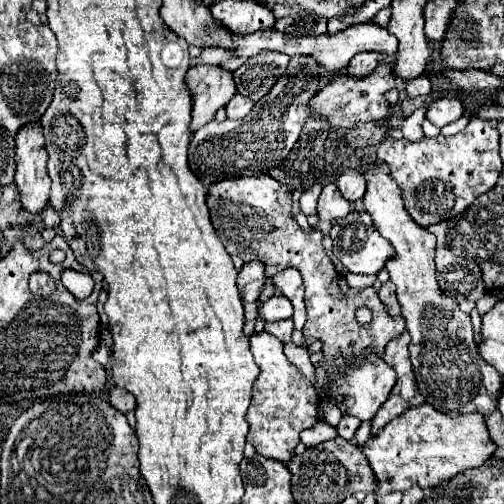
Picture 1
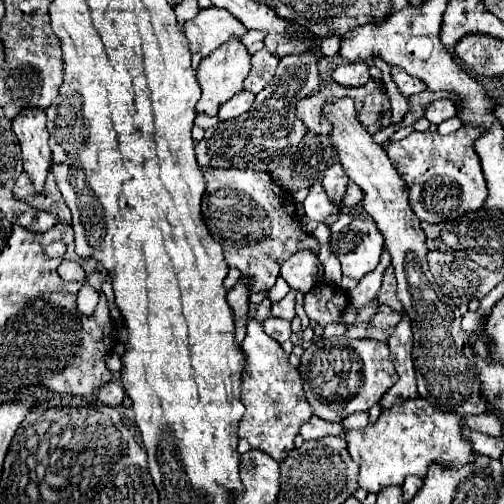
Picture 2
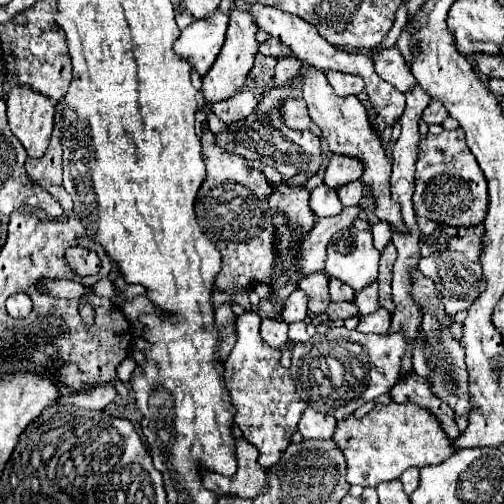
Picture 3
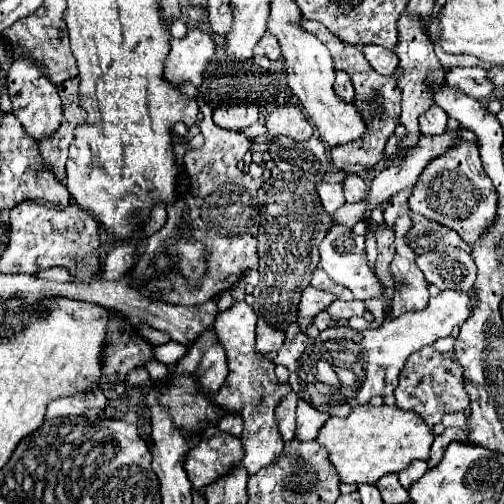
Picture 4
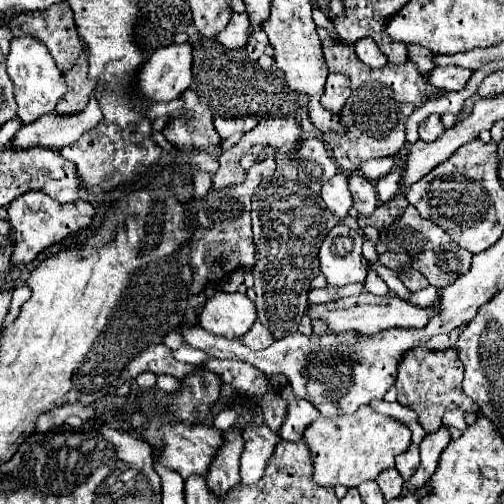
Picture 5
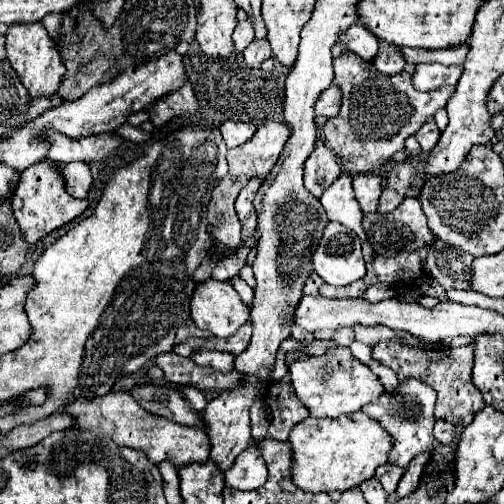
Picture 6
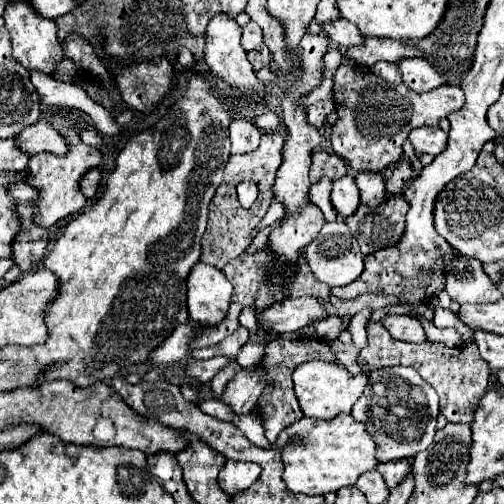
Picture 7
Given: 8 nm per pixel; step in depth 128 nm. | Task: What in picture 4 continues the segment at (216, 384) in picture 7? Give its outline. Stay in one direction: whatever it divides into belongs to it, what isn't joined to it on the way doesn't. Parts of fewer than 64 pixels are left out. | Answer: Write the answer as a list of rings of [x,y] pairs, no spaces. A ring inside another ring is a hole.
[[[168,342],[164,346],[154,346],[154,356],[156,356],[156,360],[164,362],[166,366],[174,366],[186,354],[186,350],[188,348],[180,342]]]

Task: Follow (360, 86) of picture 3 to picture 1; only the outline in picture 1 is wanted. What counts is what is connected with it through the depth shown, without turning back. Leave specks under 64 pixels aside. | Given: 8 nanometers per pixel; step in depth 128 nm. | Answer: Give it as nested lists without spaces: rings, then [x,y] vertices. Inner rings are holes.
[[[362,52],[358,56],[354,56],[354,60],[348,64],[346,74],[348,76],[368,76],[368,72],[374,72],[374,68],[378,66],[380,56],[376,52]]]

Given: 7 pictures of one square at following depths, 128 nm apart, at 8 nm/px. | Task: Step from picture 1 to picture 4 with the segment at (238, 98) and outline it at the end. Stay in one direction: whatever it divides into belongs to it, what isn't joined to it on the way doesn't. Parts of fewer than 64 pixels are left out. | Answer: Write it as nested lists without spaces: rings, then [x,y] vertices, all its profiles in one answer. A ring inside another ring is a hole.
[[[224,104],[224,108],[214,108],[214,124],[224,130],[244,130],[260,120],[258,104]]]

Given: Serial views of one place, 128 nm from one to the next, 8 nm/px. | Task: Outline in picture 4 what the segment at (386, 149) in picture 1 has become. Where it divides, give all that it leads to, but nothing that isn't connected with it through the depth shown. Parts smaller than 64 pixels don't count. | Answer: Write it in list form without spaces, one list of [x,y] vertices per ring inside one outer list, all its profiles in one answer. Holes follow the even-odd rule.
[[[460,140],[454,148],[424,168],[420,180],[412,188],[410,210],[452,228],[470,246],[488,232],[488,226],[492,226],[492,220],[496,218],[496,188],[492,188],[492,180],[484,176],[476,142]]]

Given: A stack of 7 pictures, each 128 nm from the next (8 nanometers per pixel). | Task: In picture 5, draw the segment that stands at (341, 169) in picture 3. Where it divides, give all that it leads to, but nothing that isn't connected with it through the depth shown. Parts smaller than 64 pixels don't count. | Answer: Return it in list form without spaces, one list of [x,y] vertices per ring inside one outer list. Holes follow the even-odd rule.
[[[318,28],[322,46],[324,46],[324,56],[330,72],[344,74],[352,82],[352,94],[346,100],[342,114],[340,114],[340,124],[348,128],[344,136],[336,132],[326,132],[324,142],[332,150],[332,158],[336,164],[346,170],[346,172],[356,172],[360,170],[362,162],[370,158],[382,158],[382,156],[394,156],[398,154],[404,144],[406,144],[406,120],[410,114],[426,104],[432,98],[440,98],[446,92],[442,88],[432,88],[420,72],[416,72],[416,64],[408,60],[408,64],[386,64],[384,68],[370,68],[358,60],[354,54],[354,48],[344,44],[344,42],[332,42],[328,36],[326,28]],[[428,92],[436,92],[436,96],[428,96]]]

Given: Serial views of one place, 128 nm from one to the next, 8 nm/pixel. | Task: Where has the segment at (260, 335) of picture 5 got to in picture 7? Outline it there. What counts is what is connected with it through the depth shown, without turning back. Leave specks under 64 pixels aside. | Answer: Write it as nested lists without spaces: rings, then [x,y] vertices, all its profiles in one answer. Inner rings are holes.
[[[238,328],[234,334],[226,336],[222,342],[218,342],[216,346],[212,348],[204,348],[204,350],[192,350],[192,356],[198,358],[198,360],[204,360],[204,358],[212,358],[212,356],[228,356],[228,358],[234,358],[238,354],[238,350],[248,342],[248,330],[246,328]]]

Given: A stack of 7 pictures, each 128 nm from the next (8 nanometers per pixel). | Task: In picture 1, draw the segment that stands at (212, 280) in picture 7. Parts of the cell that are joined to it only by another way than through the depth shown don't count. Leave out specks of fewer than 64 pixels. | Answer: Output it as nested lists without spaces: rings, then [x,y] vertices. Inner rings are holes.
[[[254,332],[250,336],[250,350],[254,354],[254,362],[260,366],[260,376],[254,382],[252,400],[246,412],[246,420],[250,424],[246,442],[250,442],[262,456],[286,462],[300,442],[298,434],[304,428],[312,428],[316,424],[320,398],[312,382],[288,362],[282,346],[284,344],[272,338],[268,332]]]

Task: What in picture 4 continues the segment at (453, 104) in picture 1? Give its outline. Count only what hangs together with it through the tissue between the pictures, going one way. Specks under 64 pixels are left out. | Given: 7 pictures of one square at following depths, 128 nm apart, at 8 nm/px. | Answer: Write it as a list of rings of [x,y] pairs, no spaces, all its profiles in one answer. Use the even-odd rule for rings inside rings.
[[[436,104],[420,116],[420,134],[444,134],[446,132],[448,114]]]

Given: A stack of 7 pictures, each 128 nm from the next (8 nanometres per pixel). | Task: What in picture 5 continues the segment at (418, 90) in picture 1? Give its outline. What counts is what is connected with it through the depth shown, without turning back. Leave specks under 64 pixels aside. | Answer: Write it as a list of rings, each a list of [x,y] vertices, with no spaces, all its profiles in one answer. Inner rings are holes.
[[[356,40],[354,50],[356,50],[356,56],[358,56],[366,66],[372,66],[372,68],[382,68],[382,66],[386,66],[386,56],[378,50],[378,46],[376,46],[374,40]]]

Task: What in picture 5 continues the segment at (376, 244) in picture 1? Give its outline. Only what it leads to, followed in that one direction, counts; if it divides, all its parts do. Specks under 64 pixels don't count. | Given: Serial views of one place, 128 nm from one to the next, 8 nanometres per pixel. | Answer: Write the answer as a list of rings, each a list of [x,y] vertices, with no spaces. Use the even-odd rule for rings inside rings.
[[[344,224],[334,226],[320,248],[320,270],[330,286],[364,282],[368,260],[362,256],[362,238]],[[429,285],[428,288],[422,289],[418,292],[413,292],[412,296],[407,301],[416,306],[427,307],[435,303],[439,294],[440,289]]]

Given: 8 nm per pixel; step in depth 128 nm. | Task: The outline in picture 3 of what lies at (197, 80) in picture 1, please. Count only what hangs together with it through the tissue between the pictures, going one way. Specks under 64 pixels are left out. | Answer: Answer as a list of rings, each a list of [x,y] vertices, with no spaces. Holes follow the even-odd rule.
[[[232,10],[230,12],[226,42],[224,42],[214,66],[210,68],[210,72],[202,80],[202,94],[204,94],[204,100],[208,104],[234,96],[234,92],[244,84],[244,78],[254,64],[254,56],[258,54],[256,32],[258,32],[258,28],[256,28],[256,22],[252,20],[250,12],[244,12],[244,10]]]

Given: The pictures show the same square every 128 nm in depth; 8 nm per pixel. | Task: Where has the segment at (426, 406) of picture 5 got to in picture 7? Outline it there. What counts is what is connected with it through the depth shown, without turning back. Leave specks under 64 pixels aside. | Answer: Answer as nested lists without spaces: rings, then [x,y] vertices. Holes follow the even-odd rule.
[[[366,322],[366,330],[368,330],[368,344],[360,350],[356,362],[362,366],[364,372],[370,372],[370,370],[376,370],[376,368],[384,368],[384,366],[412,366],[440,396],[440,412],[446,416],[448,422],[466,422],[466,424],[472,424],[474,420],[474,414],[476,414],[476,408],[478,408],[478,402],[480,398],[484,396],[486,388],[488,388],[488,380],[490,380],[490,368],[488,368],[488,362],[482,360],[480,352],[475,343],[469,345],[469,354],[462,353],[462,350],[457,348],[446,348],[444,344],[440,342],[420,342],[420,344],[414,344],[414,342],[404,342],[404,340],[394,340],[390,336],[390,332],[380,324],[380,322]]]

